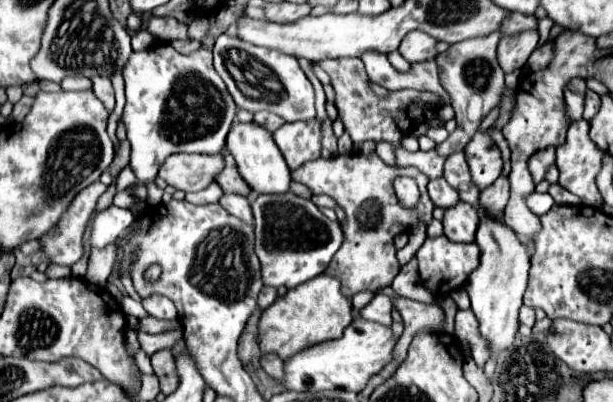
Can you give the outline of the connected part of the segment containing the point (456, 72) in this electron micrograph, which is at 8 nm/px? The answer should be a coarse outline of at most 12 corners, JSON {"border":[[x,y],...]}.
{"border":[[501,33],[437,55],[457,129],[437,145],[453,155],[501,101]]}

